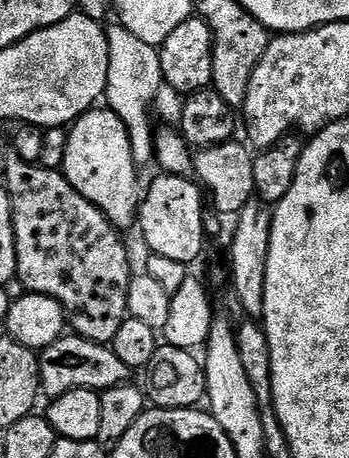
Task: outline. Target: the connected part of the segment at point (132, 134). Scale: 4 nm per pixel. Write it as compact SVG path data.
M115 23L108 26L109 74L106 75L104 98L108 108L122 119L127 129L127 140L133 151L136 166L143 167L154 158L154 128L149 121L149 105L163 87L164 79L161 69L159 49L144 43L127 28Z

